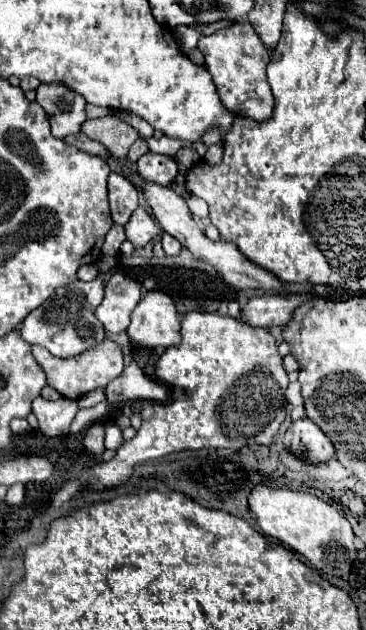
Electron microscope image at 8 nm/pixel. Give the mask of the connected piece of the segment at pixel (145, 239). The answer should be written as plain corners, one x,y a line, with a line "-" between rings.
139,206
133,212
131,220
125,224
125,232
127,232
127,240
131,240
137,248
141,248
159,234
159,226
157,226
155,218
145,208

